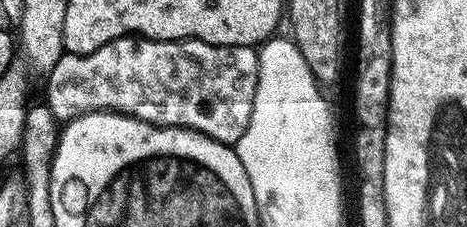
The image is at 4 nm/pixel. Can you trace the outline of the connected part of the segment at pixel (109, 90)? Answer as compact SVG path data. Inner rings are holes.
M130 35L115 39L111 43L99 47L99 51L91 51L87 55L65 52L59 59L59 63L55 63L53 70L47 74L46 81L49 82L45 85L46 98L44 97L44 100L47 102L49 110L57 116L58 122L61 123L71 122L88 113L123 113L126 117L134 117L152 125L163 125L166 129L194 129L196 133L207 135L219 143L236 146L243 131L247 131L247 123L251 123L258 75L257 49L252 45L212 45L202 41L152 41L150 37Z

